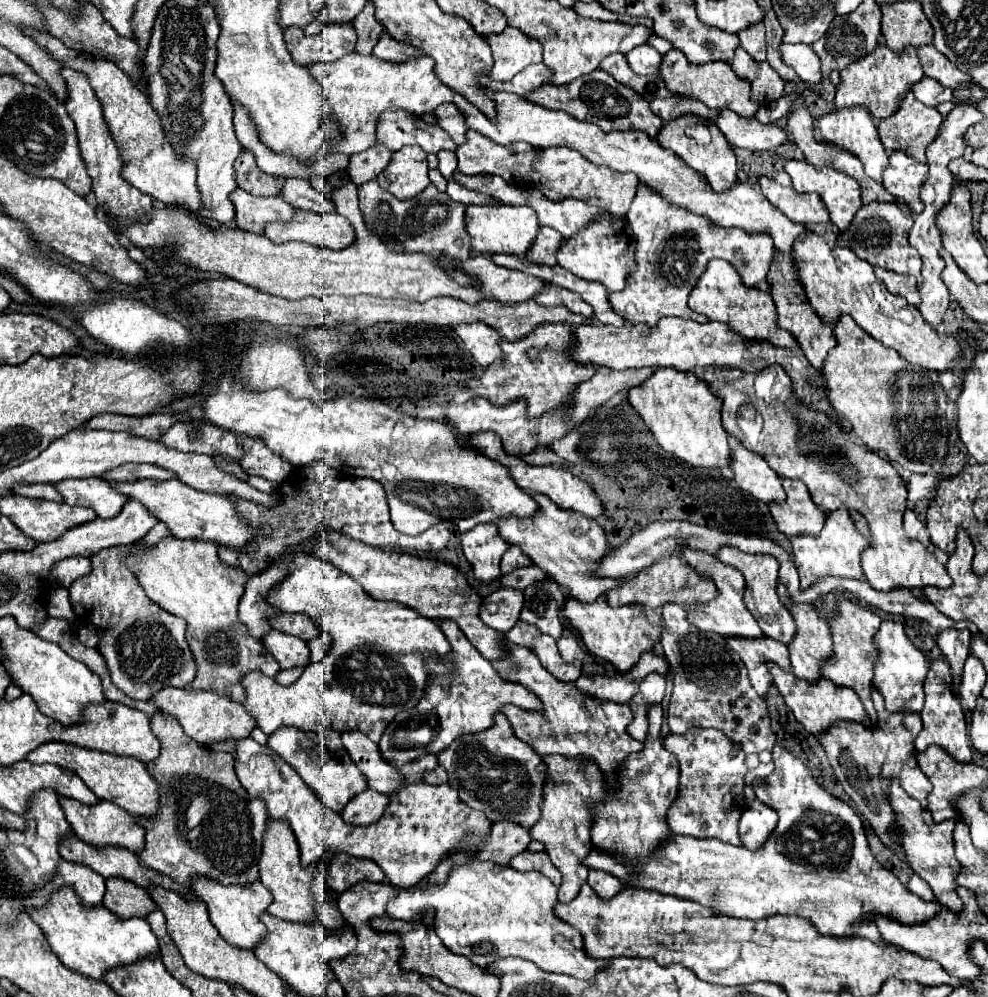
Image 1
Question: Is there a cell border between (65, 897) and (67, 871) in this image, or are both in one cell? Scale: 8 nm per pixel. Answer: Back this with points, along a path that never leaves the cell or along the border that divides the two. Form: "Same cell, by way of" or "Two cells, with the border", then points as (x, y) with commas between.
Two cells, with the border (48, 898), (52, 895), (52, 892), (59, 890), (61, 887), (73, 887), (84, 904), (88, 906), (102, 904)

